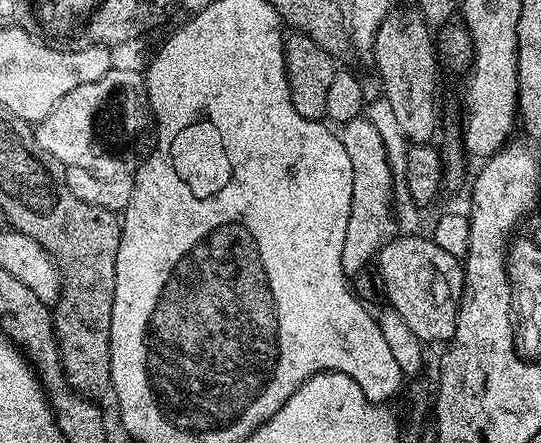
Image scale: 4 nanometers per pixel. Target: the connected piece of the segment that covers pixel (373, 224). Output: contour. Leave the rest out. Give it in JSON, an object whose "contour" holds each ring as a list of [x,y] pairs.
{"contour":[[[367,116],[355,117],[353,121],[347,121],[342,126],[339,134],[341,143],[346,147],[346,155],[350,155],[350,167],[354,171],[354,191],[350,195],[350,219],[346,223],[346,243],[342,243],[342,267],[345,274],[354,275],[358,271],[369,268],[368,261],[377,256],[380,246],[385,244],[384,225],[391,224],[394,213],[394,200],[392,195],[392,182],[394,172],[392,165],[388,162],[388,149],[384,146],[384,137],[380,134],[380,129],[372,121],[367,121]]]}

